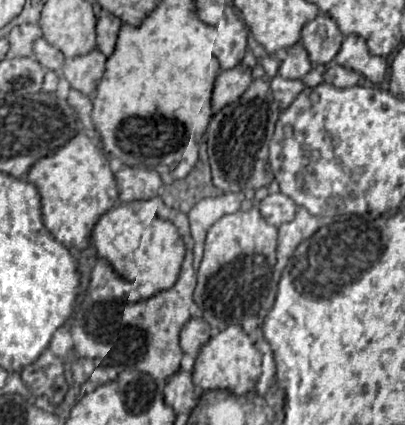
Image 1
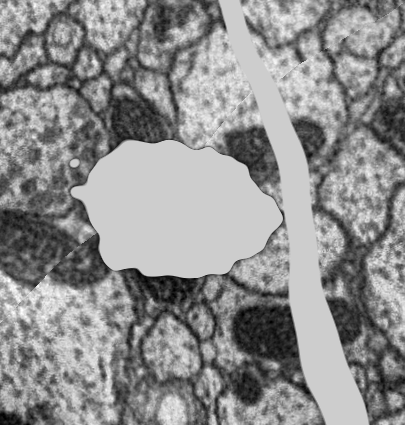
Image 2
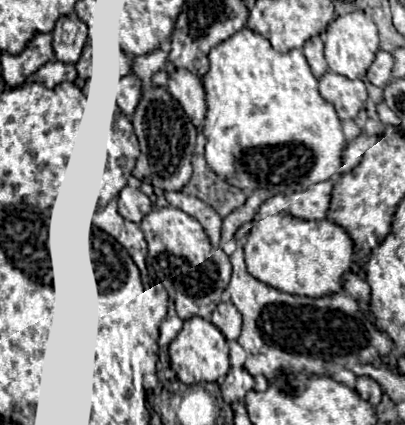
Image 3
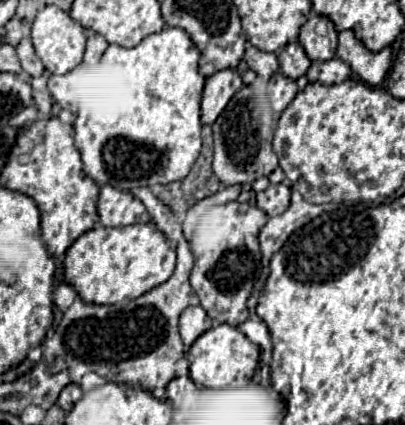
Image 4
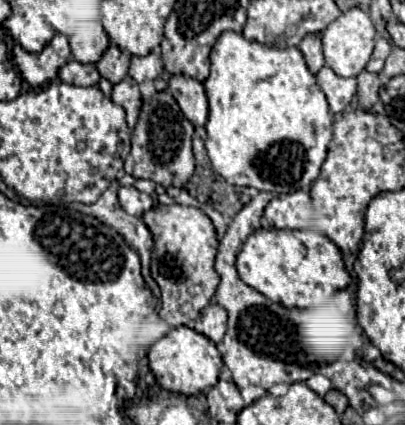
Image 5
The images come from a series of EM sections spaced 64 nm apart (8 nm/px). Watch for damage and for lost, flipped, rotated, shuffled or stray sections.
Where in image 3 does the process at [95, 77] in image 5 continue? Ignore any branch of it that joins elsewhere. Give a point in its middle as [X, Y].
[53, 74]

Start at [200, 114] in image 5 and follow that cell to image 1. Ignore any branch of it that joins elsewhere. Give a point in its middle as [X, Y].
[229, 84]

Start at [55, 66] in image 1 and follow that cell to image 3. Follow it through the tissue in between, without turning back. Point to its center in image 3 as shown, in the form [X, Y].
[379, 75]

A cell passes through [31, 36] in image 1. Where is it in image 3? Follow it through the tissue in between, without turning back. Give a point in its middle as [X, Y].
[404, 63]

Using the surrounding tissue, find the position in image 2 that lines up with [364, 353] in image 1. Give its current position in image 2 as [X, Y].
[31, 338]

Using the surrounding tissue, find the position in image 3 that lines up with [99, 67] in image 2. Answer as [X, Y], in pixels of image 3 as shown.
[125, 64]

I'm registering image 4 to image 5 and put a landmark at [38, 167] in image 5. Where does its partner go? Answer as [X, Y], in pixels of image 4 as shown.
[366, 167]

